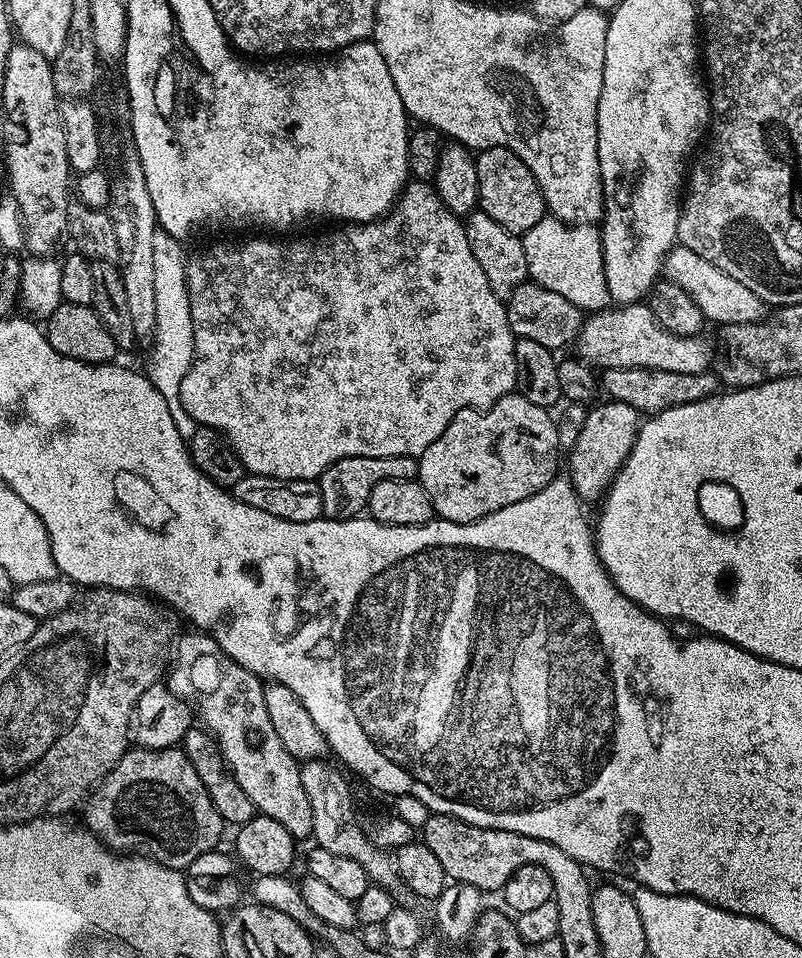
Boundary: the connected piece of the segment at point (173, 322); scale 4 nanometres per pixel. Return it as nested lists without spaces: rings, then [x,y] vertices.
[[[158,230],[154,234],[154,299],[156,299],[158,314],[154,314],[156,325],[154,326],[154,338],[150,349],[152,357],[148,360],[146,375],[148,381],[158,390],[158,394],[162,394],[162,398],[166,398],[166,406],[170,406],[174,426],[178,430],[178,434],[187,442],[196,433],[198,425],[194,422],[194,418],[190,418],[190,414],[186,414],[186,410],[180,401],[182,378],[186,378],[186,370],[190,370],[192,355],[194,354],[194,322],[190,318],[190,298],[188,297],[188,283],[186,282],[186,252],[180,248],[183,248],[181,243],[176,241],[173,236],[168,235],[167,232]]]

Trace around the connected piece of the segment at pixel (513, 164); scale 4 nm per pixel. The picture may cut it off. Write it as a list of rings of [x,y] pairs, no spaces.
[[[486,148],[476,156],[478,190],[480,191],[479,211],[490,214],[498,226],[517,234],[529,232],[546,214],[544,195],[526,162],[505,148]]]

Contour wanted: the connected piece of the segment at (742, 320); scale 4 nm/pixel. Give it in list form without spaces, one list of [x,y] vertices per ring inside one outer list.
[[[673,246],[664,259],[662,276],[663,279],[674,282],[674,286],[682,286],[682,290],[686,290],[686,294],[690,294],[694,302],[698,302],[698,310],[702,310],[705,321],[712,323],[713,320],[716,324],[727,326],[757,324],[759,320],[765,319],[766,305],[758,298],[758,294],[754,294],[754,290],[742,286],[742,282],[735,278],[730,278],[730,274],[722,274],[722,270],[714,266],[714,262],[706,262],[706,258],[694,254],[694,250]]]

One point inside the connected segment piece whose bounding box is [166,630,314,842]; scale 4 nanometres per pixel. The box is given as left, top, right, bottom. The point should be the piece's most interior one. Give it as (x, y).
(228, 703)

